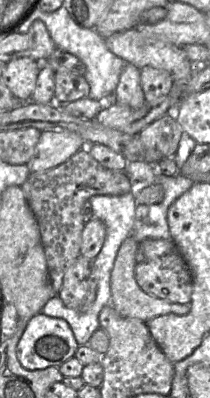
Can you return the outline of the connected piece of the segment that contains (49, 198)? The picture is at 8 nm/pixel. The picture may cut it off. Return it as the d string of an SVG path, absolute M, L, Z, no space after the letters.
M85 147L55 168L31 173L22 189L38 222L50 282L58 295L67 270L81 255L81 236L85 227L81 214L83 204L93 196L120 196L136 188L125 171L103 167Z

